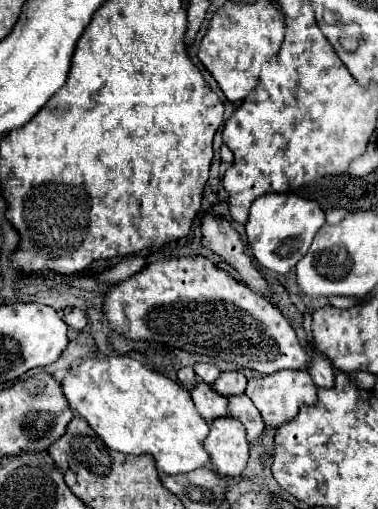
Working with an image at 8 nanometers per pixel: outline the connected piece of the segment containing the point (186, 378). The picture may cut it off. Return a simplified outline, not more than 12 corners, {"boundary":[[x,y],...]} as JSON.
{"boundary":[[193,367],[179,369],[177,377],[183,387],[197,385]]}

